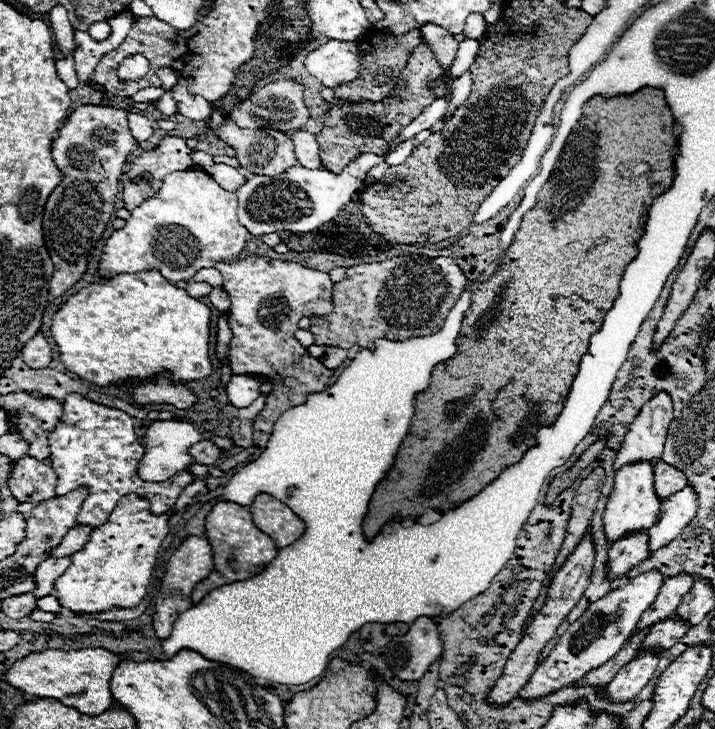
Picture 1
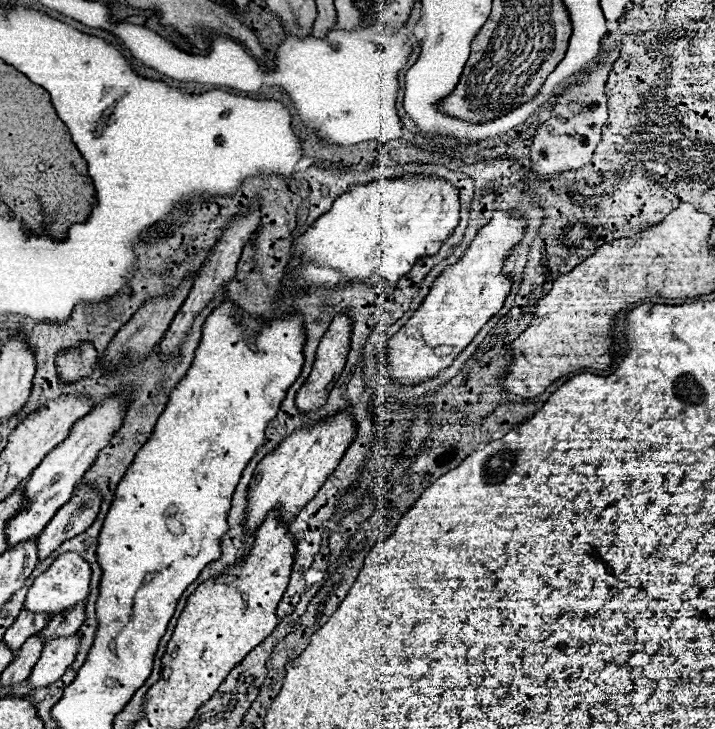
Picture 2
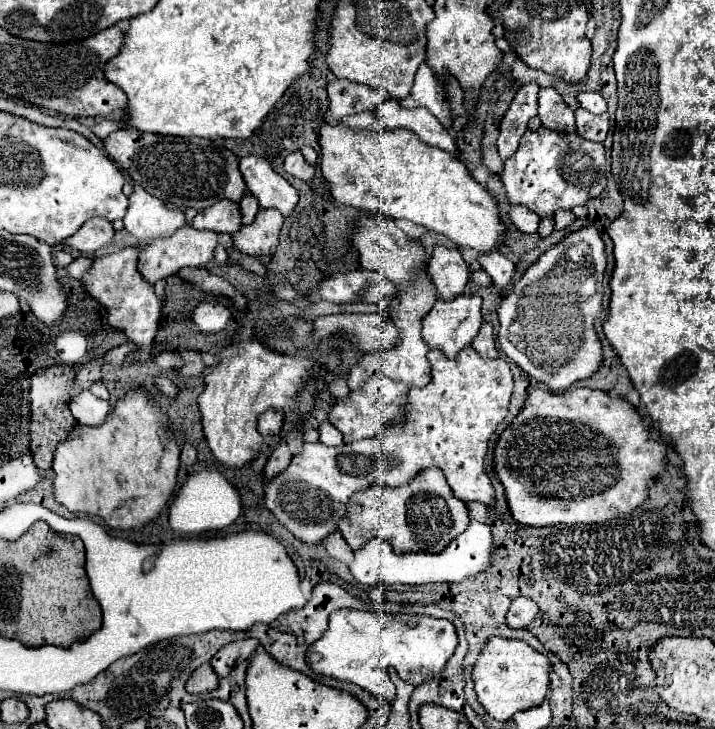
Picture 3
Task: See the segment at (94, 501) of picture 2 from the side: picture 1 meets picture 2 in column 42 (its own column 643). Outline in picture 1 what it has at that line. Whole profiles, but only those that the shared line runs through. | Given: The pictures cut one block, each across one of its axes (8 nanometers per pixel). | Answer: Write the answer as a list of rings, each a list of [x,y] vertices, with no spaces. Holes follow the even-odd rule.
[[[634,532],[626,534],[624,538],[618,538],[610,544],[608,550],[608,568],[610,568],[610,580],[626,576],[626,572],[642,562],[650,554],[648,548],[648,534],[646,532]]]

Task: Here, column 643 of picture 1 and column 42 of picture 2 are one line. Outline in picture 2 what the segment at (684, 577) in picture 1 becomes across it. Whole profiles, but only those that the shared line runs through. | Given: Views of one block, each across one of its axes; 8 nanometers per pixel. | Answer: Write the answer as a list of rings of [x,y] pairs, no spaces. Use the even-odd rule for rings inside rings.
[[[22,610],[20,616],[16,618],[16,622],[4,634],[6,646],[10,646],[10,650],[14,650],[14,654],[16,654],[30,636],[36,636],[46,626],[46,620],[48,620],[46,614],[30,614],[30,612]]]

